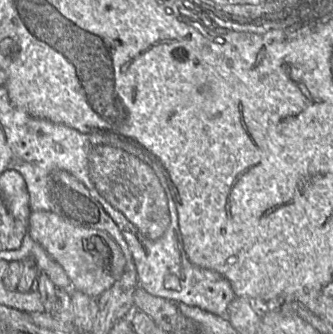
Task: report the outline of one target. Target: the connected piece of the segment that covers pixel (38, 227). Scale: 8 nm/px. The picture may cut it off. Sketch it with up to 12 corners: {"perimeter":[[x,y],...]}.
{"perimeter":[[32,211],[32,239],[98,299],[124,272],[105,231]]}

